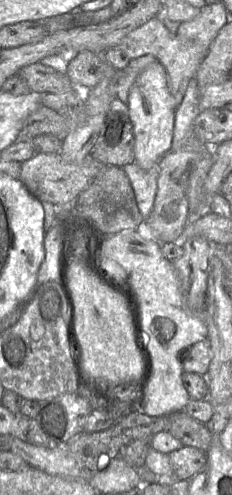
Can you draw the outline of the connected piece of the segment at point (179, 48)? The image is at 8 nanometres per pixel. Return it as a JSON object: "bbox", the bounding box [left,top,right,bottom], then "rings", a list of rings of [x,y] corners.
{"bbox":[117,16,206,106],"rings":[[[157,16],[127,34],[117,46],[127,54],[130,60],[153,55],[164,66],[169,89],[174,95],[176,106],[180,103],[189,80],[195,76],[196,70],[206,54],[203,46],[187,39],[180,39]]]}

